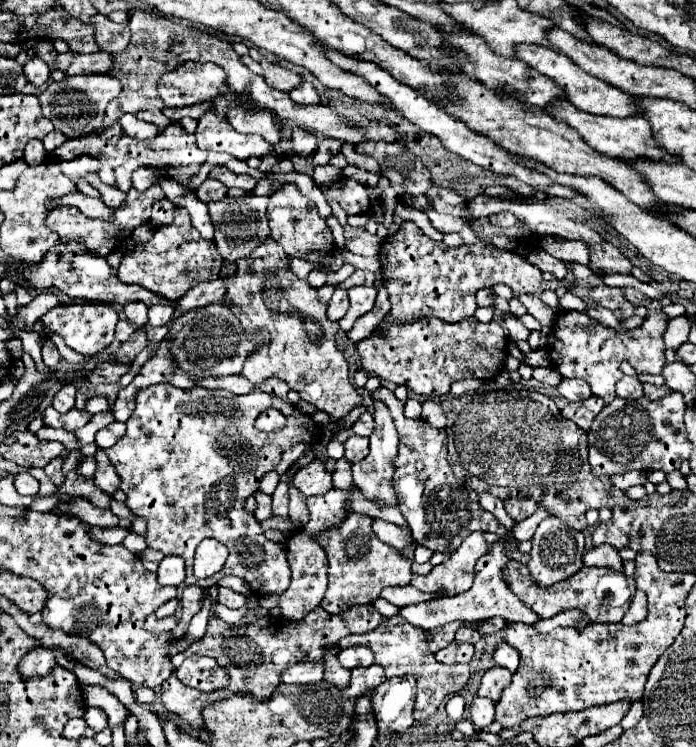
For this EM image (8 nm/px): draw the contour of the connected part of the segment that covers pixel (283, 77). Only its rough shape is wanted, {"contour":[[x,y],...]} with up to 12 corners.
{"contour":[[264,54],[252,56],[264,68],[270,88],[288,94],[302,84],[298,72],[272,64]]}

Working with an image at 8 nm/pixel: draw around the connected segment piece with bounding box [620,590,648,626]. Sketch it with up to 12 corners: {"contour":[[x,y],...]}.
{"contour":[[636,590],[624,620],[638,624],[646,618],[646,594]]}

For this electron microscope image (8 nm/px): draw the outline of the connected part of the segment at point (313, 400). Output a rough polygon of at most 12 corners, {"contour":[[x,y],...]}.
{"contour":[[266,238],[224,300],[270,346],[242,374],[280,378],[342,418],[360,406],[338,324]]}

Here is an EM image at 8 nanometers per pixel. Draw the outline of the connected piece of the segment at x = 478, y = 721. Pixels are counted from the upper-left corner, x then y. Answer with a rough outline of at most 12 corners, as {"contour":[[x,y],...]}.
{"contour":[[476,696],[470,706],[470,720],[476,730],[494,722],[494,702]]}

